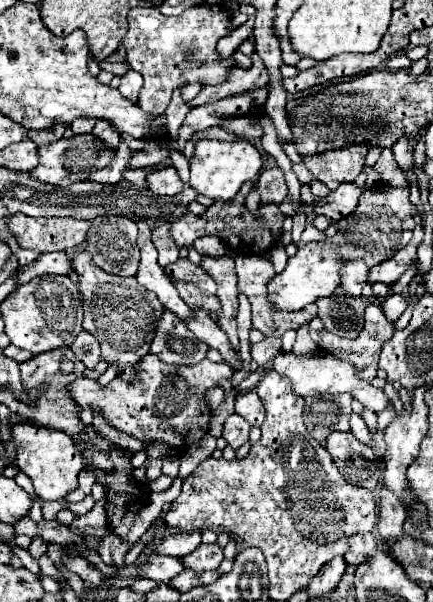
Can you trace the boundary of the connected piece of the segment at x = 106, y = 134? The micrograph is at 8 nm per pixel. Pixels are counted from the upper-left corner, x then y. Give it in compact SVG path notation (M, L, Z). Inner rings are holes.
M101 119L95 123L93 135L97 135L99 139L103 139L107 143L107 147L111 147L111 149L117 149L117 145L121 141L119 131L115 131L115 127L111 127L111 123L103 123Z

